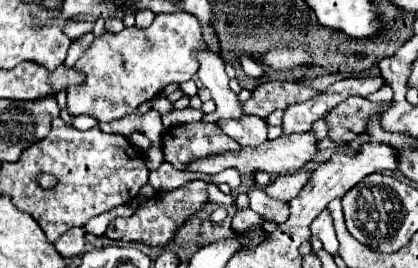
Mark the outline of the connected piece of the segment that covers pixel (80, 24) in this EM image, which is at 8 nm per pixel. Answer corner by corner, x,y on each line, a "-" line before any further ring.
71,21
71,23
67,23
65,27
63,27
63,31
71,37
71,39
77,39
77,37
81,37
83,33
89,33
89,31
93,31
94,23
90,23
89,21

